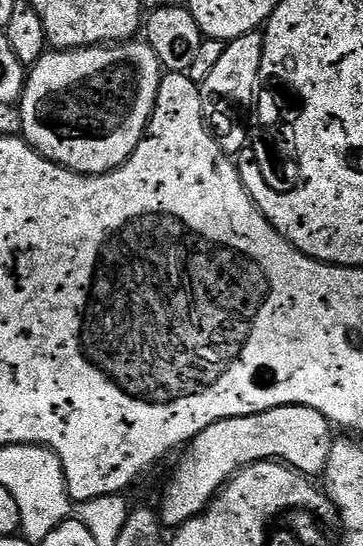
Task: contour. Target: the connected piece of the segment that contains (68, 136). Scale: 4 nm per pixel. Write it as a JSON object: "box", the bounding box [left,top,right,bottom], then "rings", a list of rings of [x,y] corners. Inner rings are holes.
{"box":[20,41,164,175],"rings":[[[123,41],[113,45],[80,47],[77,51],[47,50],[29,68],[20,100],[20,135],[34,150],[77,175],[115,171],[140,145],[156,105],[164,68],[149,43]]]}

